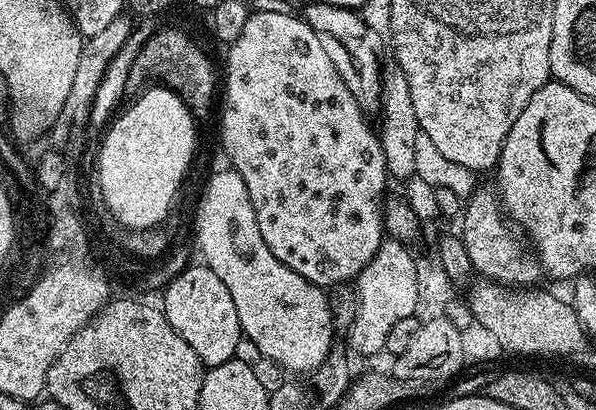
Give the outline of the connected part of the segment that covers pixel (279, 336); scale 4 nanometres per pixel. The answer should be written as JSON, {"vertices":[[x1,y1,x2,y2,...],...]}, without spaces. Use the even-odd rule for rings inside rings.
{"vertices":[[232,168,225,169,216,171,207,180,206,187,203,188,202,195,198,198,198,211,194,214,194,238,198,241,199,252,202,253,201,261,212,272,216,272,216,276,220,276,222,283,228,287,228,292,232,295,232,300,236,303,236,316,240,316,242,332,248,339,248,342,251,342,268,361,275,362,276,365,283,366,286,370,295,370,293,372,295,375,305,376,320,364,324,364,324,360,330,355,331,348,336,345,336,338,334,338,334,334,336,335,336,327,334,324,334,312,331,299,323,287,316,285,315,282,309,282,307,278,300,276,296,272,292,272,292,268,288,268,283,262,276,260,276,256,272,256,268,244,264,244,264,236,260,236,260,224,256,224,256,208,252,208,252,200,248,196,248,187,245,186,240,172,236,172]]}

